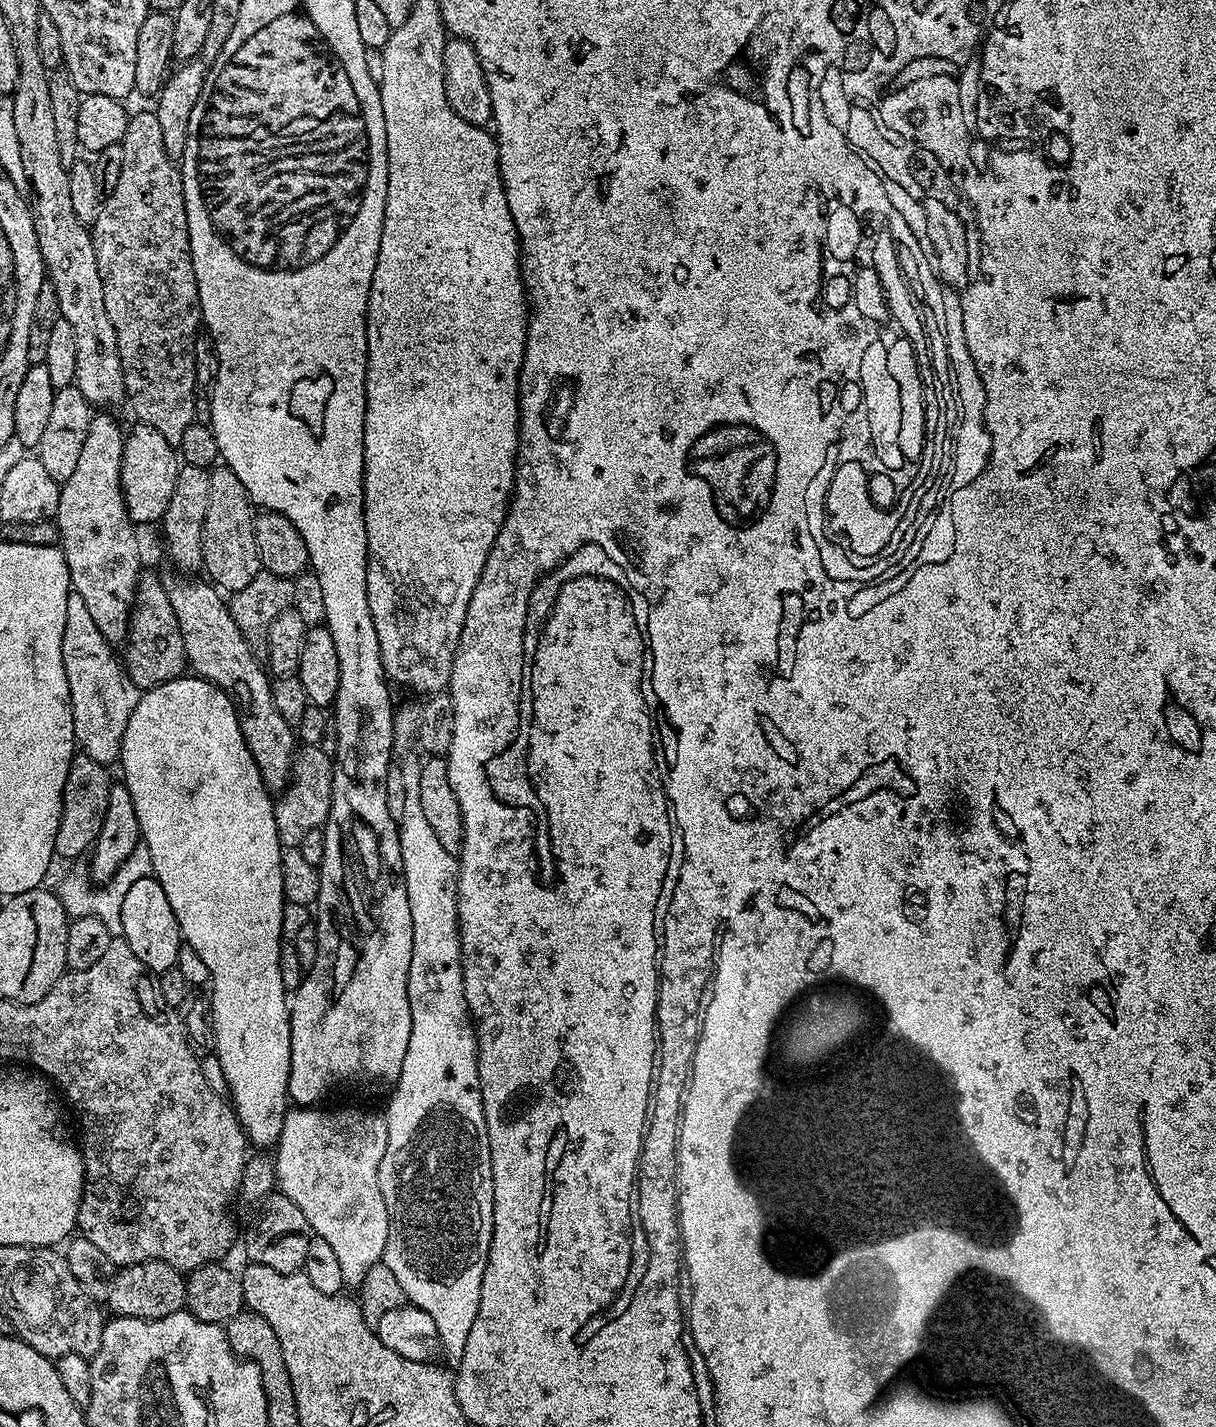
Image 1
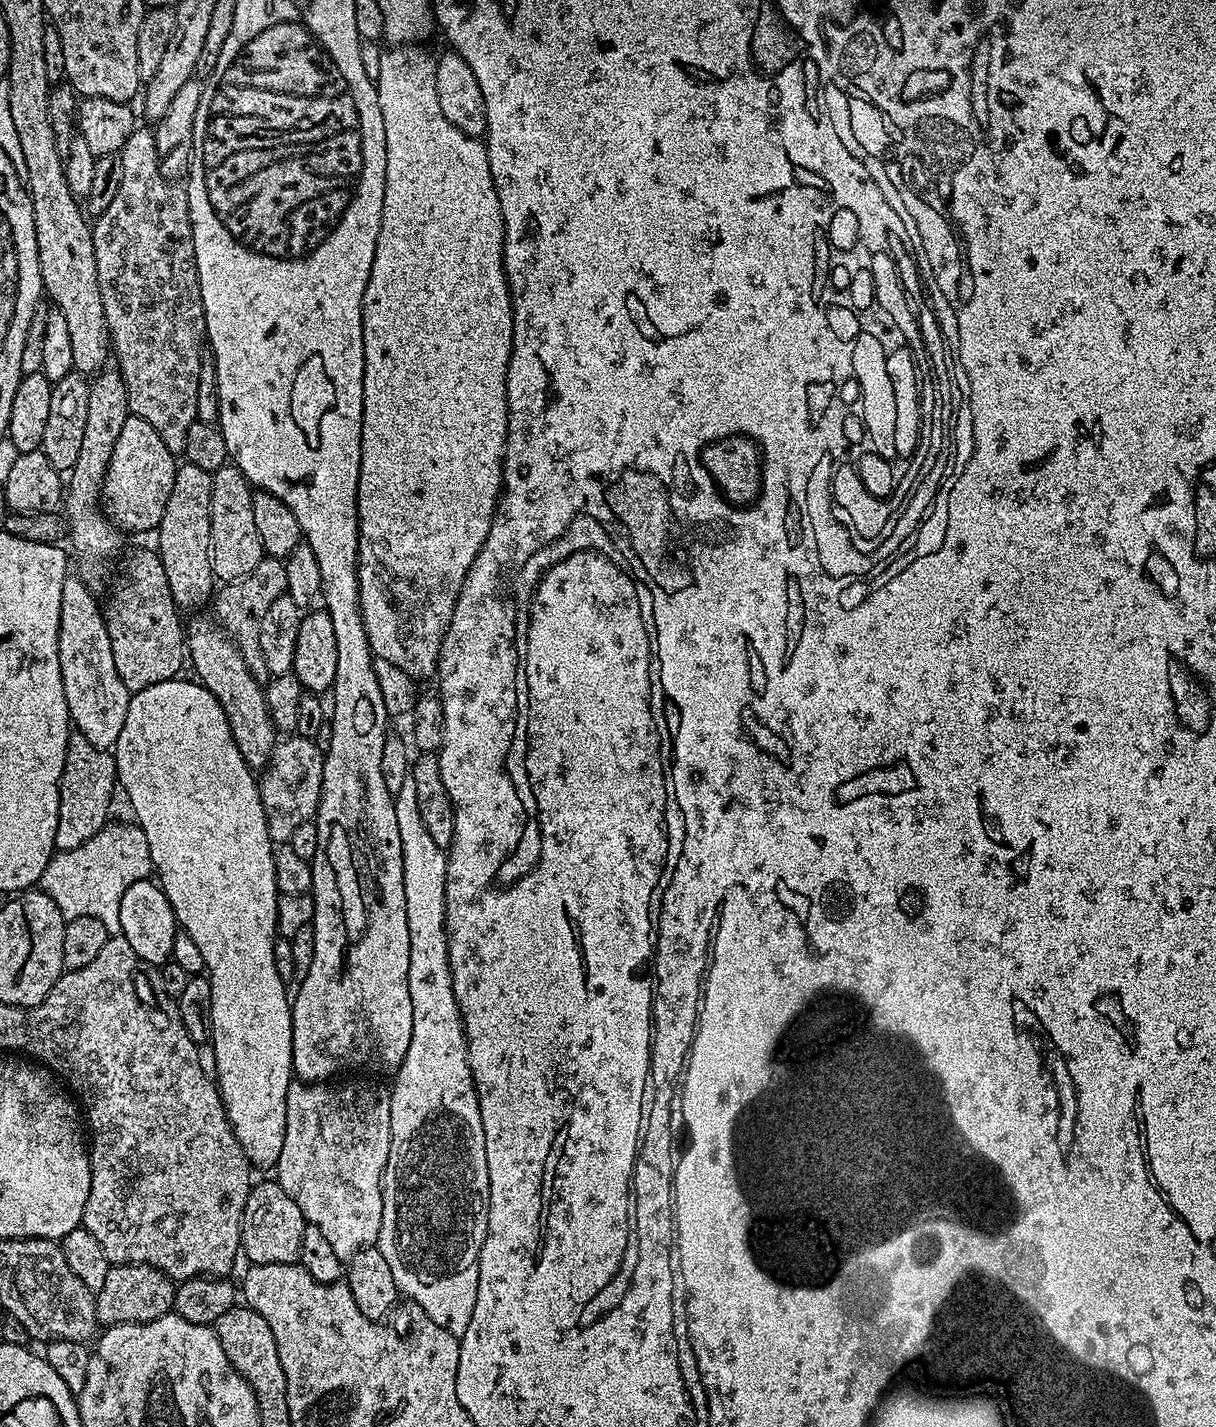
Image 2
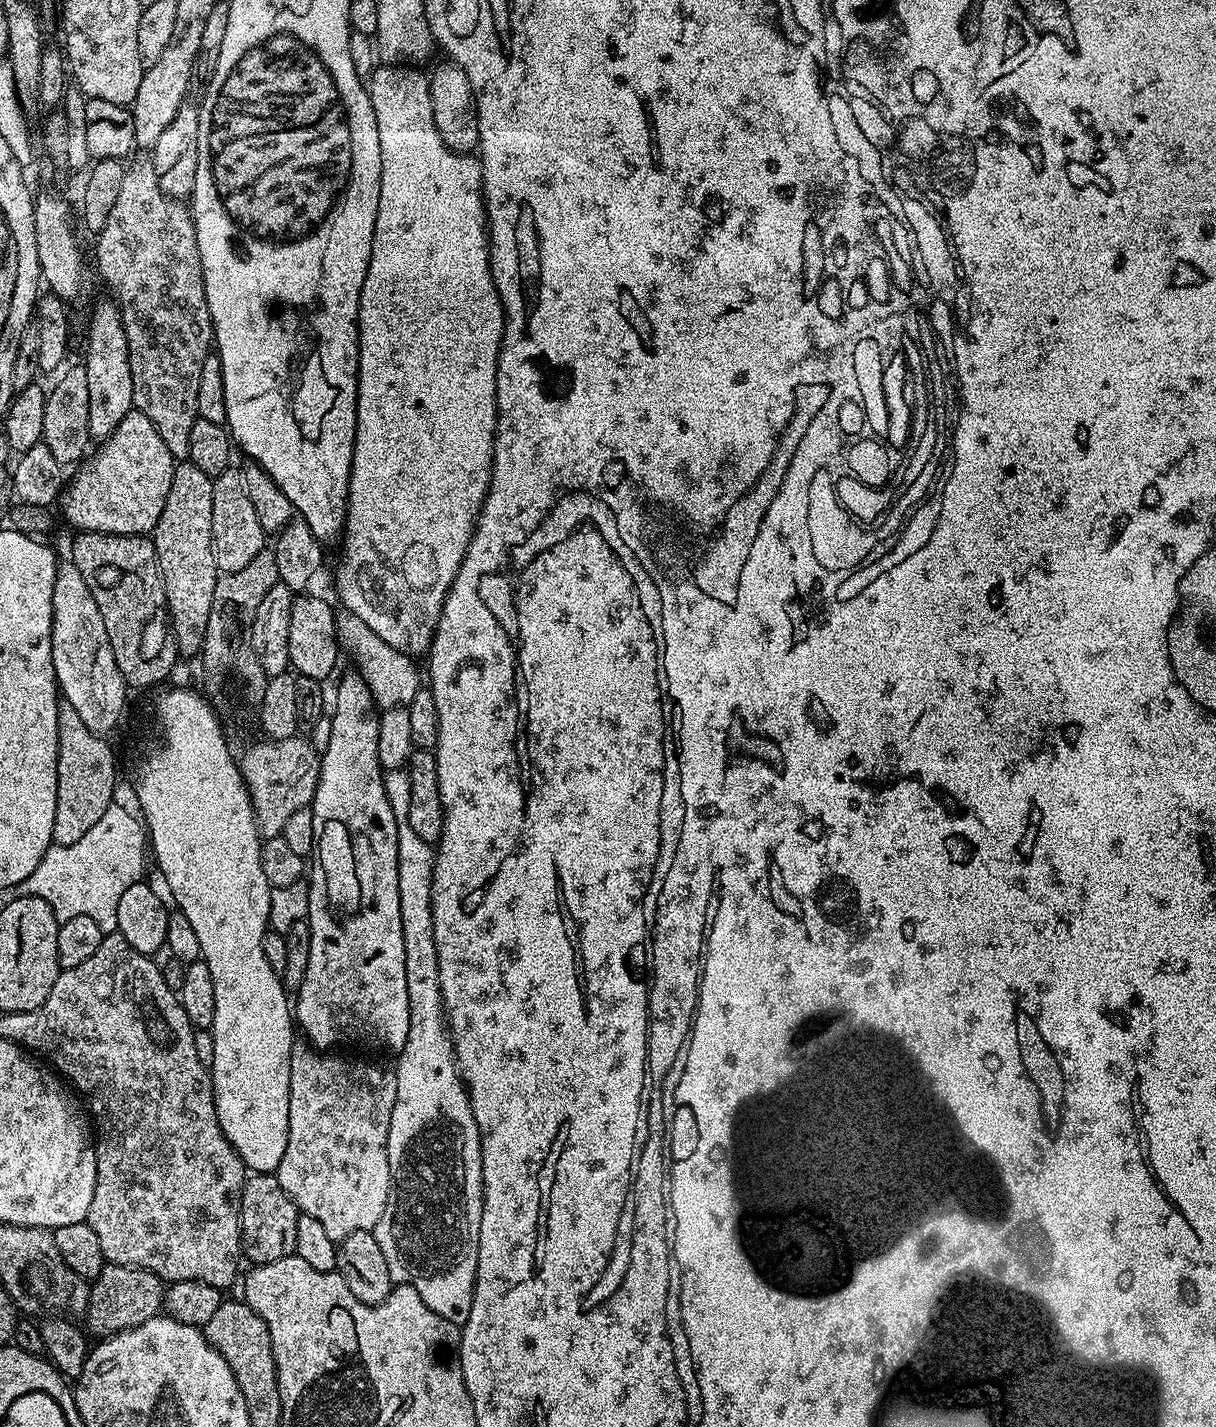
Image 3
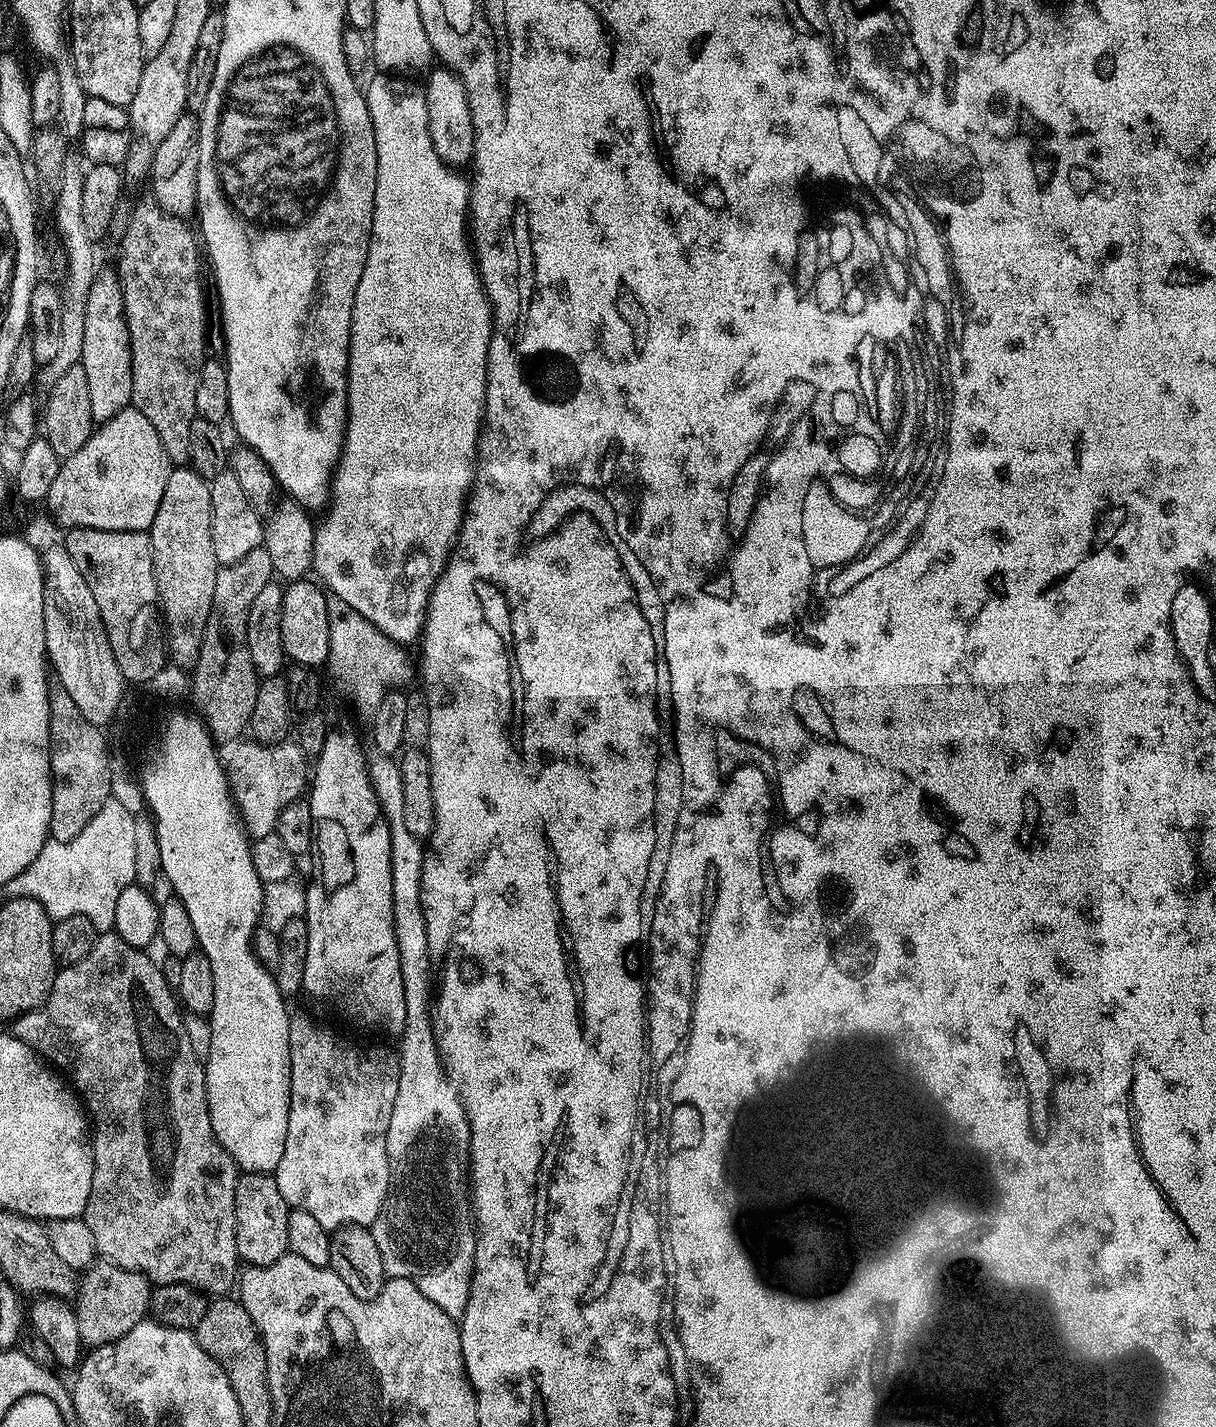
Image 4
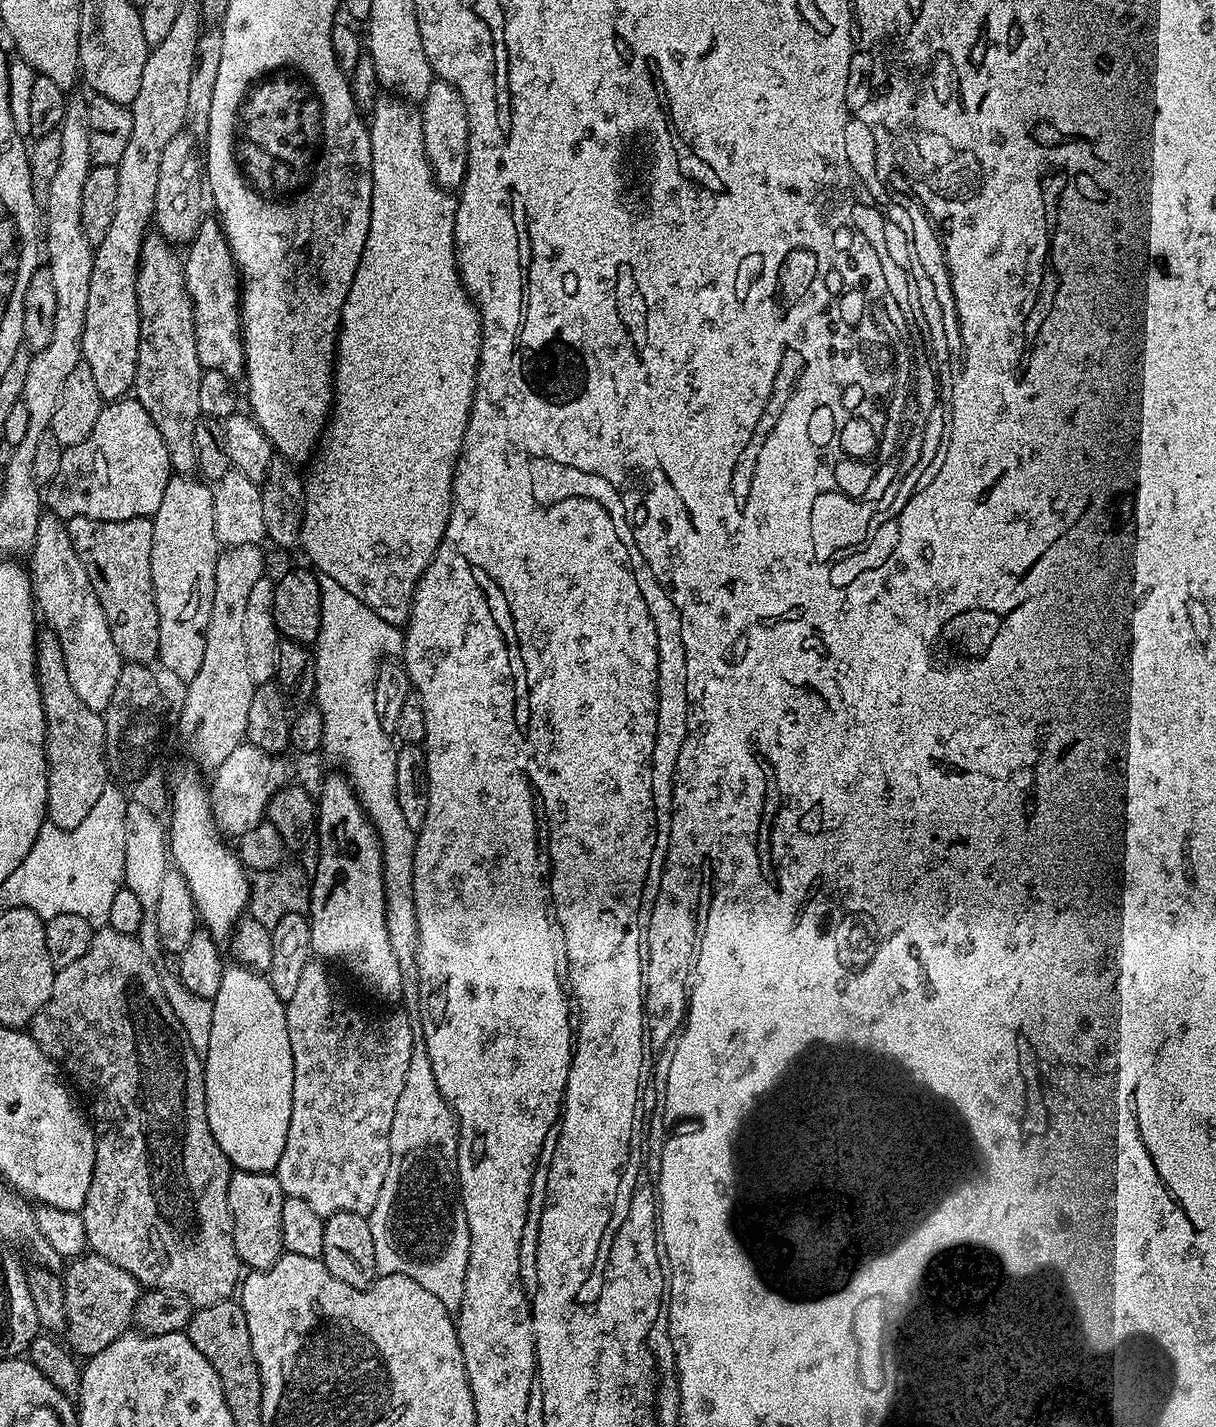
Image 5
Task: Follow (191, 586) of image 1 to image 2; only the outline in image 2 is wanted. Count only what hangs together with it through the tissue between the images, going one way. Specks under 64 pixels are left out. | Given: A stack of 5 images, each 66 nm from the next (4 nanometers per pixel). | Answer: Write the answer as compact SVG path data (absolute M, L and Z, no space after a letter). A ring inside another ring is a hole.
M215 619L187 621L186 656L190 661L190 668L192 664L193 670L196 671L194 673L195 679L203 684L206 690L210 690L210 694L214 694L214 698L218 698L218 702L230 722L230 734L238 746L242 758L248 763L248 767L253 770L263 770L268 764L268 759L272 757L273 750L276 749L278 730L268 716L263 687L254 678L254 674L250 674L250 666L246 666L246 662L240 651L237 650L232 637L216 623Z

